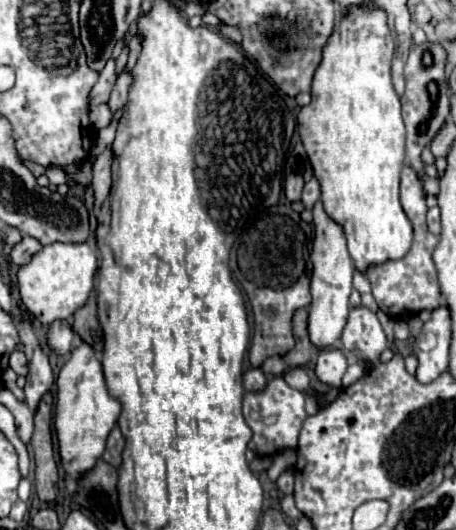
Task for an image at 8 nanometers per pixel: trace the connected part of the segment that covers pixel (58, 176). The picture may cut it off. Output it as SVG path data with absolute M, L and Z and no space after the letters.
M51 166L46 169L45 174L49 179L49 182L53 185L59 186L67 183L66 174L59 167Z

